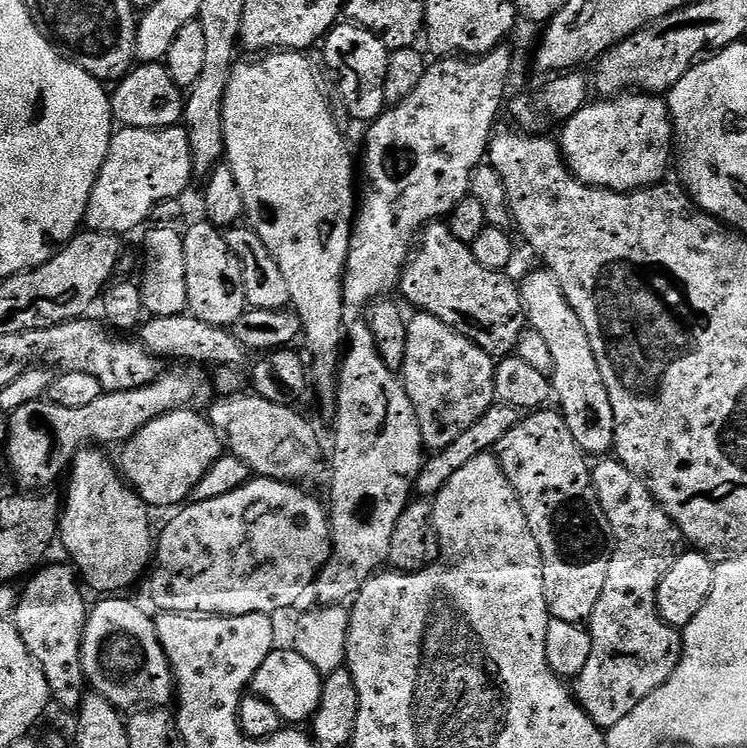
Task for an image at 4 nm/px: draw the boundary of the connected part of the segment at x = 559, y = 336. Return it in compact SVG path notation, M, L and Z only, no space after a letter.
M543 266L537 268L537 272L530 273L524 281L521 279L518 287L527 323L542 334L546 346L550 346L550 358L554 358L550 379L555 399L560 399L559 411L570 426L574 440L589 457L607 457L616 447L614 406L610 406L610 394L606 390L606 382L602 382L602 370L598 370L594 350L590 350L586 326L582 326L578 314L574 314L574 306L566 302L566 294L562 286L558 286L558 278L554 278L554 274Z

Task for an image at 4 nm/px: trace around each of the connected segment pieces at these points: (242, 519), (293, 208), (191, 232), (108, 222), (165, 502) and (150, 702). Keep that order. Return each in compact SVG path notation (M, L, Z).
M253 478L238 490L234 490L230 494L222 494L222 498L210 498L206 502L192 502L181 507L175 513L177 516L165 526L164 533L161 536L159 533L158 547L154 552L154 567L151 569L150 577L152 576L152 600L160 607L159 611L202 616L241 616L259 612L277 614L276 612L284 612L287 608L294 607L307 592L309 595L310 589L315 585L316 577L320 575L328 556L332 553L332 526L330 512L325 501L323 504L318 497L311 496L310 493L304 491L308 490L299 484L290 484L283 480Z
M273 50L259 58L248 58L245 62L237 63L232 71L230 86L226 86L226 98L224 99L224 154L226 166L238 178L238 187L242 189L244 210L247 223L256 231L258 238L266 242L266 250L278 262L278 270L282 270L282 278L286 278L286 286L290 289L292 299L290 308L298 314L300 319L300 331L303 343L308 343L312 351L310 356L310 376L314 381L314 392L320 395L320 404L328 411L328 414L336 410L336 385L338 383L338 369L342 363L342 345L346 340L346 305L344 303L344 267L348 261L350 251L350 238L354 217L358 211L358 196L352 193L352 156L348 153L348 144L344 141L341 125L332 117L332 105L329 97L324 97L320 84L316 81L316 72L312 64L307 60L305 53L300 50Z
M192 224L188 229L183 229L182 235L186 254L187 311L194 318L198 318L198 322L210 322L210 326L231 329L232 324L238 322L238 318L242 318L242 314L248 308L246 282L242 282L242 262L236 257L234 250L230 250L227 235L213 224Z
M121 127L113 135L108 157L90 194L87 227L123 237L124 232L132 232L144 219L147 221L163 200L183 197L193 180L190 142L183 127L159 130Z
M191 407L180 408L177 412L167 412L154 418L126 441L120 460L118 456L118 468L124 479L136 489L144 503L153 509L175 509L183 505L191 497L194 486L202 482L202 474L206 474L206 470L210 470L210 466L214 466L214 462L222 455L222 437L216 427L209 422L207 415L200 413L199 416L192 411L196 410Z
M104 598L101 604L91 605L80 651L87 687L121 710L171 705L172 667L160 645L156 621L134 601L120 599L124 598Z

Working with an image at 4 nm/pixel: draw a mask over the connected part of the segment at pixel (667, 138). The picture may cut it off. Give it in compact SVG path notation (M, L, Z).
M639 90L629 91L627 94L617 95L615 98L600 98L595 102L585 104L582 110L578 110L578 114L574 114L568 120L563 121L562 128L564 133L558 136L558 143L561 153L567 163L567 166L576 179L584 184L592 184L595 188L611 188L614 192L635 192L642 188L653 187L665 179L664 175L668 172L668 163L671 165L674 160L674 133L672 131L672 115L669 112L667 99L660 94L649 94Z

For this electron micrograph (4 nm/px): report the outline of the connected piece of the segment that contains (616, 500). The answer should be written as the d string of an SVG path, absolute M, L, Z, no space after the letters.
M601 459L593 467L592 483L596 485L602 510L606 510L615 544L612 549L610 574L606 578L606 586L602 586L601 604L592 611L590 659L571 681L570 691L585 714L599 728L607 730L614 726L614 722L622 722L622 718L626 718L626 714L630 714L630 710L634 710L634 706L638 706L638 702L646 698L646 694L654 694L654 690L658 690L658 686L662 686L666 678L674 674L680 657L684 655L681 633L661 618L656 593L666 570L674 566L682 551L682 537L679 526L668 517L666 510L653 498L649 488L619 460Z

